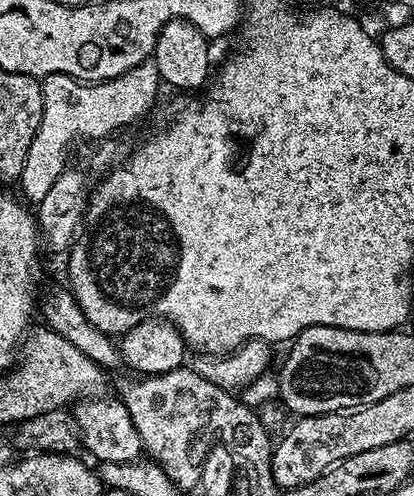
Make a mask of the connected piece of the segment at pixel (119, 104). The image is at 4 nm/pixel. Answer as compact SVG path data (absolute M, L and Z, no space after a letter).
M149 59L138 63L136 67L130 67L122 75L105 81L80 81L70 75L51 73L40 81L42 87L42 123L38 123L38 131L34 135L34 143L30 143L30 151L26 151L26 163L22 175L18 179L19 192L23 200L28 203L38 203L50 192L50 187L58 180L58 175L69 164L67 149L75 141L92 141L108 139L119 129L135 123L139 117L144 117L152 109L156 96L162 90L162 82L158 75L158 67L155 60Z

